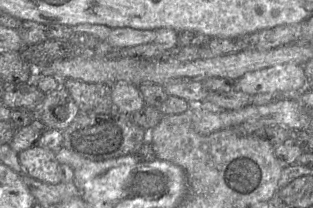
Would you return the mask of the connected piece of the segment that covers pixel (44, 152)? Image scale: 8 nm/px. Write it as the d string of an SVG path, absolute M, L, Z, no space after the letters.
M34 146L18 153L18 160L27 175L48 184L60 183L59 162L55 151Z

